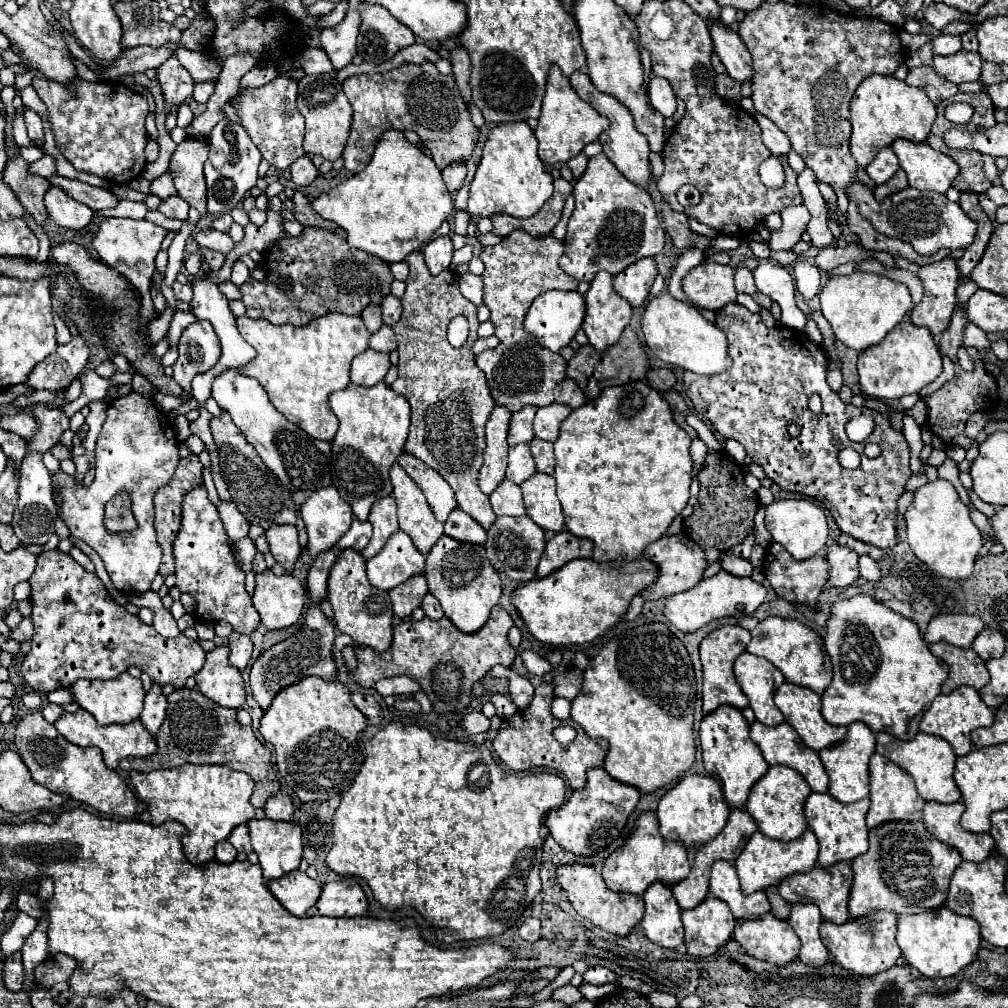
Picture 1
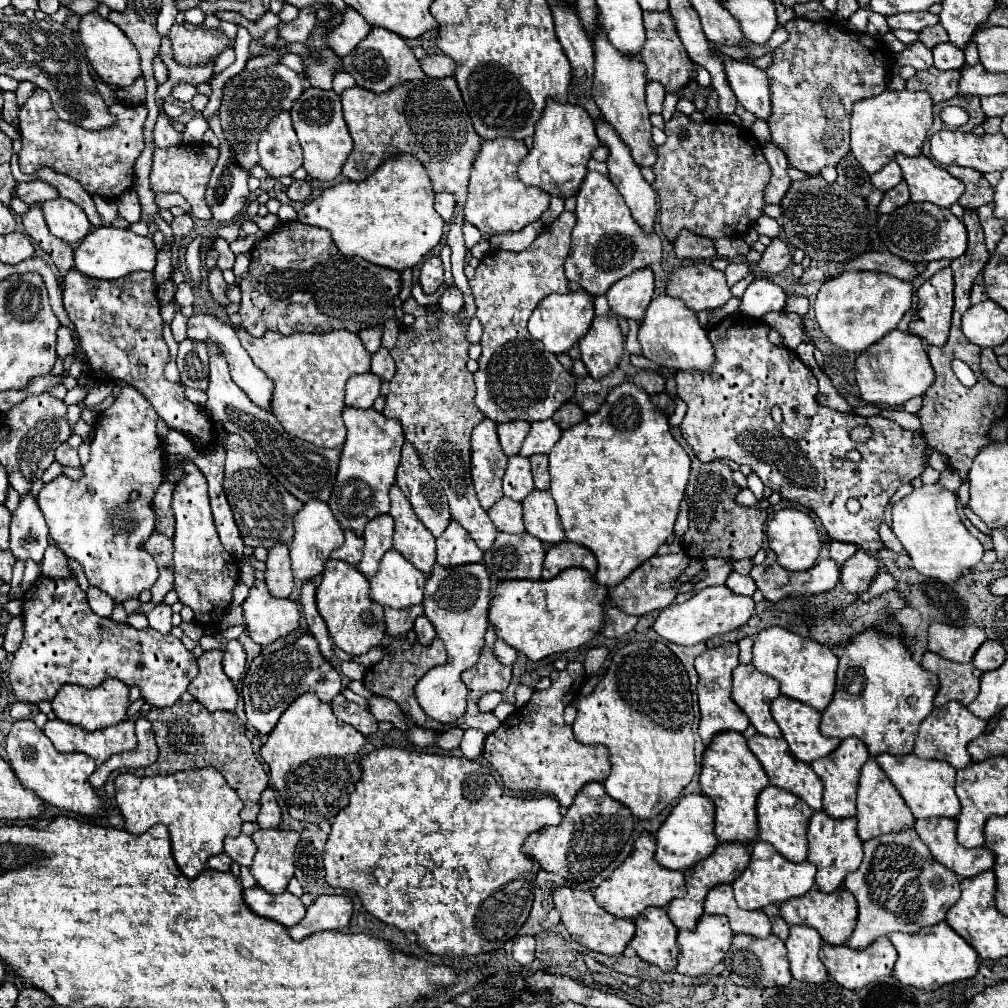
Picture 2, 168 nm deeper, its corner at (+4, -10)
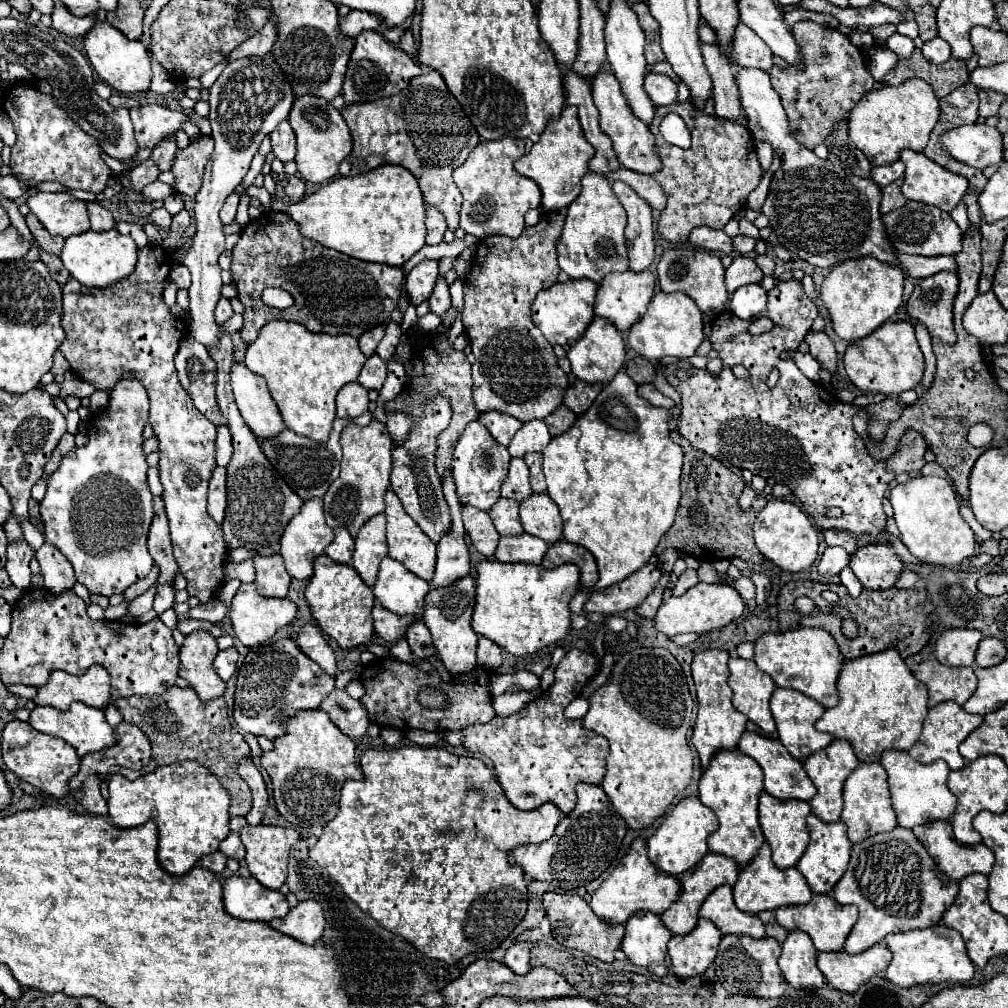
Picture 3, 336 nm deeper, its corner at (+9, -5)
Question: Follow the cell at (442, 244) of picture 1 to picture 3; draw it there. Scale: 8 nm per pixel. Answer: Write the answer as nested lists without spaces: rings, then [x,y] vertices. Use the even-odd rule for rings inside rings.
[[[421,261],[405,277],[405,291],[413,305],[427,301],[437,281],[437,261]]]

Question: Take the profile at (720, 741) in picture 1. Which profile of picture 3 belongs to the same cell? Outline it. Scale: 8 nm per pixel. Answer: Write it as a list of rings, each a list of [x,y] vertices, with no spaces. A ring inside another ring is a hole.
[[[719,751],[699,781],[699,799],[719,819],[719,829],[709,837],[709,851],[735,859],[739,869],[745,869],[761,849],[765,837],[757,819],[757,799],[763,791],[763,771],[759,765],[737,751]]]

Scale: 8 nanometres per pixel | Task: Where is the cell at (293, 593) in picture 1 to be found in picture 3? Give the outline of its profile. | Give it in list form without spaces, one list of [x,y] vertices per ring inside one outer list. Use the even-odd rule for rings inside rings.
[[[243,583],[239,587],[239,591],[235,593],[233,601],[231,601],[231,611],[229,611],[229,619],[235,631],[235,637],[245,645],[245,647],[257,647],[263,645],[265,641],[269,641],[281,627],[289,625],[295,617],[295,603],[289,599],[267,599],[261,597],[255,589],[253,583]]]

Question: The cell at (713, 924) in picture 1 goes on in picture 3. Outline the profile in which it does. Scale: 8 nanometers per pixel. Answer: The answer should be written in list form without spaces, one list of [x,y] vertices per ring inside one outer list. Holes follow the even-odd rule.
[[[699,919],[697,927],[685,937],[671,937],[667,951],[673,973],[681,979],[705,973],[707,967],[715,961],[719,941],[719,929],[707,919]]]

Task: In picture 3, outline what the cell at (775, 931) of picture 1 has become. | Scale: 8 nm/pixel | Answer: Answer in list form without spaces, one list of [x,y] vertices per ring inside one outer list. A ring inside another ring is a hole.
[[[725,935],[719,945],[719,953],[715,957],[715,973],[721,985],[731,995],[747,995],[747,997],[763,997],[763,999],[775,999],[781,997],[787,989],[787,981],[781,975],[781,969],[777,965],[781,957],[781,945],[779,941],[771,937],[763,939],[751,939],[747,935]]]

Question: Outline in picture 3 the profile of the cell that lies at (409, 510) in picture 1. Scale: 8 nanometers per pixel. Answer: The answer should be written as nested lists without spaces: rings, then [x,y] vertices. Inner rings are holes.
[[[389,489],[385,495],[387,517],[387,545],[389,557],[403,563],[417,577],[431,581],[435,571],[437,547],[405,513],[399,497]]]

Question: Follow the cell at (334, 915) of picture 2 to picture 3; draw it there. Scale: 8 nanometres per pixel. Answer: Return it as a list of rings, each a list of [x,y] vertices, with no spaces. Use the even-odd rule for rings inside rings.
[[[309,899],[309,901],[301,901],[297,907],[293,907],[287,913],[287,917],[275,919],[269,925],[305,945],[313,945],[323,935],[325,917],[323,917],[321,905],[317,901]]]

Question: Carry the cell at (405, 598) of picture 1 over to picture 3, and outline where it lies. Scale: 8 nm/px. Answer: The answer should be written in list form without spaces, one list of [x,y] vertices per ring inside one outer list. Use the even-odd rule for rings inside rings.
[[[375,605],[373,607],[373,623],[375,623],[375,633],[385,639],[387,643],[395,643],[399,639],[403,639],[407,627],[415,621],[413,615],[407,615],[407,617],[399,617],[399,615],[393,615],[391,611],[383,609],[381,605]]]

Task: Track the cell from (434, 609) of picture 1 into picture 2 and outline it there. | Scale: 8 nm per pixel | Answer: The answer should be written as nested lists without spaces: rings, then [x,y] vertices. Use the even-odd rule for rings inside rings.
[[[420,616],[420,618],[416,618],[414,630],[416,630],[418,642],[422,642],[422,644],[430,644],[430,642],[434,640],[434,636],[436,636],[436,630],[434,630],[432,622],[430,622],[426,616]]]

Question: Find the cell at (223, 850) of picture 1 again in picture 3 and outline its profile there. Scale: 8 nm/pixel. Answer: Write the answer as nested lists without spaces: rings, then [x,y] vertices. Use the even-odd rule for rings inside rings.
[[[221,851],[209,853],[209,855],[205,855],[205,857],[199,861],[199,865],[201,865],[203,869],[209,869],[209,871],[213,871],[213,873],[221,873],[221,871],[225,869],[225,863],[227,863],[227,857],[225,857]]]

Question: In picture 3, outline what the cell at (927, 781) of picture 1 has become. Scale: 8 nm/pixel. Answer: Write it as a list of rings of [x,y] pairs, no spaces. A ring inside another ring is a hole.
[[[887,751],[881,757],[881,765],[889,773],[889,789],[891,789],[891,801],[893,809],[897,813],[897,823],[901,827],[913,829],[915,825],[923,825],[935,819],[949,821],[955,813],[957,799],[947,787],[947,777],[949,777],[949,767],[945,761],[933,761],[929,765],[917,763],[909,757],[905,751]]]

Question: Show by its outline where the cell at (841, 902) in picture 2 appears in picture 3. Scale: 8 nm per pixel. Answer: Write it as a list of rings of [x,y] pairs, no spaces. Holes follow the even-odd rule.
[[[813,895],[813,899],[807,905],[779,907],[775,911],[775,917],[779,925],[785,927],[787,931],[805,931],[813,939],[817,951],[837,953],[843,951],[845,939],[857,921],[857,909],[855,905],[839,905],[831,895]]]

